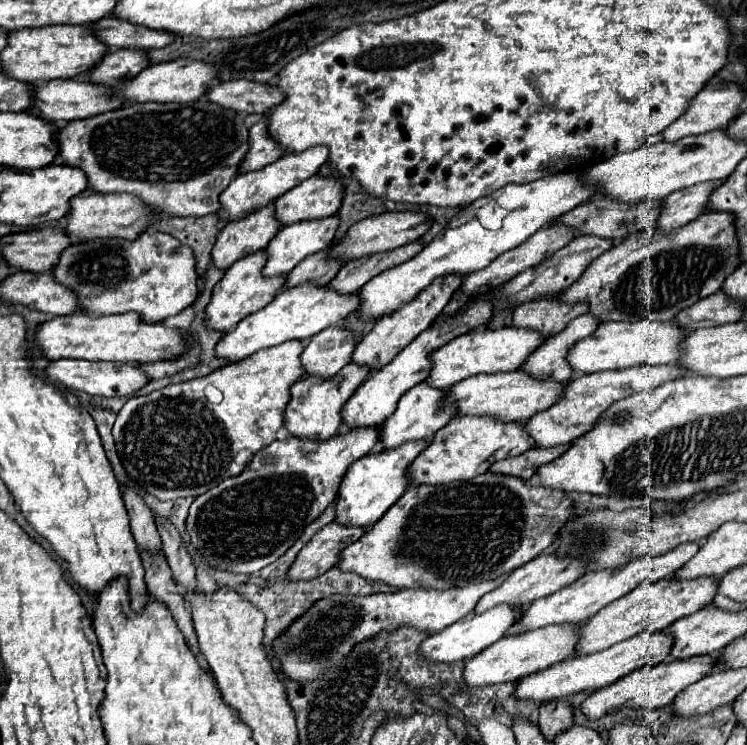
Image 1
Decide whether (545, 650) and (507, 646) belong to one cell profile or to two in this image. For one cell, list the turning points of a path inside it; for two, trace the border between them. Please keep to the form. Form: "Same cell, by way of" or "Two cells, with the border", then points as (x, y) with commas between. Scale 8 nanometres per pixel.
Same cell, by way of (528, 645)

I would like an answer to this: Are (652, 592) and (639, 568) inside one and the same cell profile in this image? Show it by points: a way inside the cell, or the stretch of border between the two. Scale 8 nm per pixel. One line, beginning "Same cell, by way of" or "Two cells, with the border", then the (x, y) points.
Two cells, with the border (580, 625), (591, 619), (598, 611), (601, 611), (612, 601), (616, 601), (616, 599), (633, 591), (640, 583), (673, 578)

